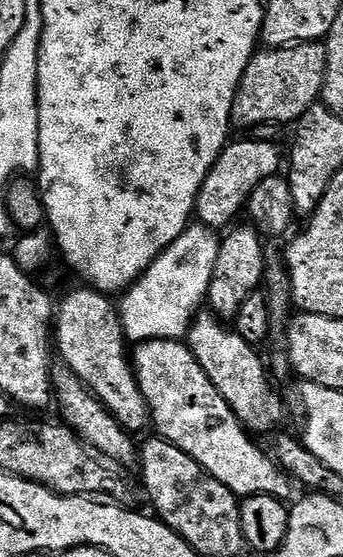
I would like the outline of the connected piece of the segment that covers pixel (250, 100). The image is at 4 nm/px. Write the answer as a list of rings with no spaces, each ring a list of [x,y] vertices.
[[[322,42],[312,44],[292,44],[288,48],[266,48],[255,51],[254,57],[242,75],[240,86],[236,90],[236,98],[232,106],[232,120],[235,125],[242,128],[257,129],[259,124],[279,126],[296,122],[311,108],[319,103],[322,95],[322,83],[326,73],[326,45]]]

